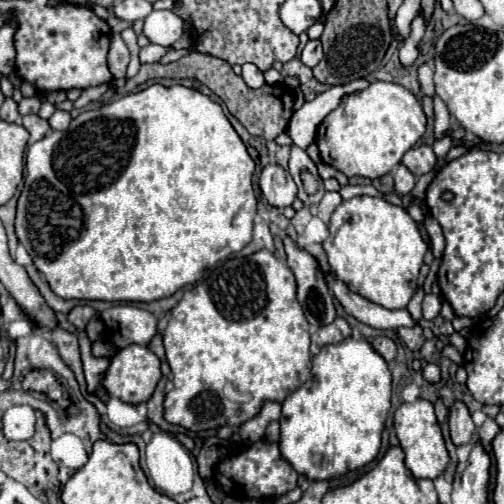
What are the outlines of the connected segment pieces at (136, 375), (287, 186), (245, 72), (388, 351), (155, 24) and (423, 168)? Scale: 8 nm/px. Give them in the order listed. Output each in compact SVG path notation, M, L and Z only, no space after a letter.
M130 344L122 348L102 376L102 386L110 398L128 404L146 402L160 380L160 360L148 346Z
M268 164L262 168L258 186L260 186L264 198L276 208L290 206L296 198L296 184L294 184L292 176L278 164Z
M244 64L242 66L242 80L248 84L248 88L262 88L264 86L264 76L254 64Z
M378 336L372 340L372 348L386 360L386 362L392 362L396 358L396 344L386 338L386 336Z
M152 10L144 20L144 36L158 46L172 46L184 34L184 22L172 10Z
M414 146L410 148L404 158L402 158L402 164L418 178L422 174L428 174L436 168L436 154L432 152L432 146Z

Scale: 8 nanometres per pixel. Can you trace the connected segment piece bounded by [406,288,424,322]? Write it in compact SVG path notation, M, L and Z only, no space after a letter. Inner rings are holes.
M418 288L416 292L414 292L414 296L412 296L412 300L408 302L408 306L406 306L406 310L410 312L410 316L418 322L418 320L422 320L422 300L424 300L424 292Z

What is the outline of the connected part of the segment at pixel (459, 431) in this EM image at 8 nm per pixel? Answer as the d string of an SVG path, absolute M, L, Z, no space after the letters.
M458 400L458 402L452 404L450 416L448 416L448 426L450 426L450 438L456 446L466 444L474 438L476 426L474 426L474 422L470 418L470 412L468 412L464 402Z

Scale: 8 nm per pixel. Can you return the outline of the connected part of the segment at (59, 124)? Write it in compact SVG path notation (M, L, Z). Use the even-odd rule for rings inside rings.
M56 110L50 120L48 120L50 128L52 130L66 130L68 124L70 124L70 112L64 112L64 110Z

